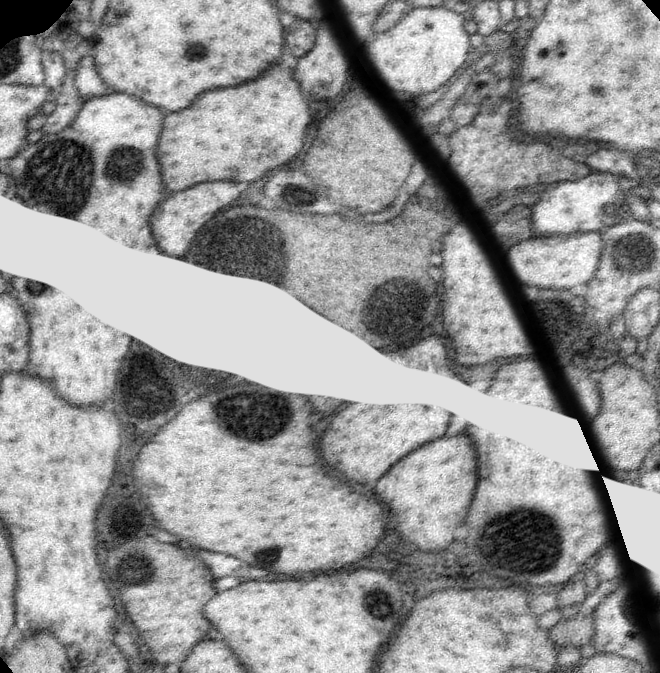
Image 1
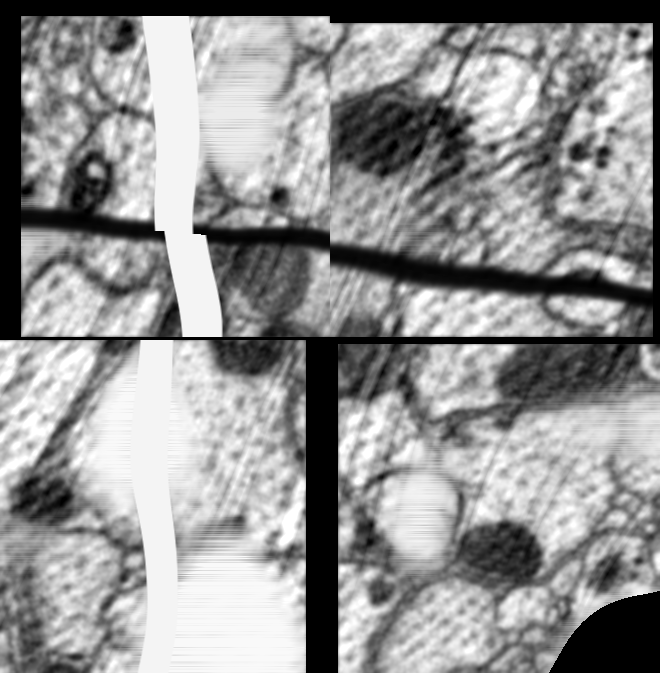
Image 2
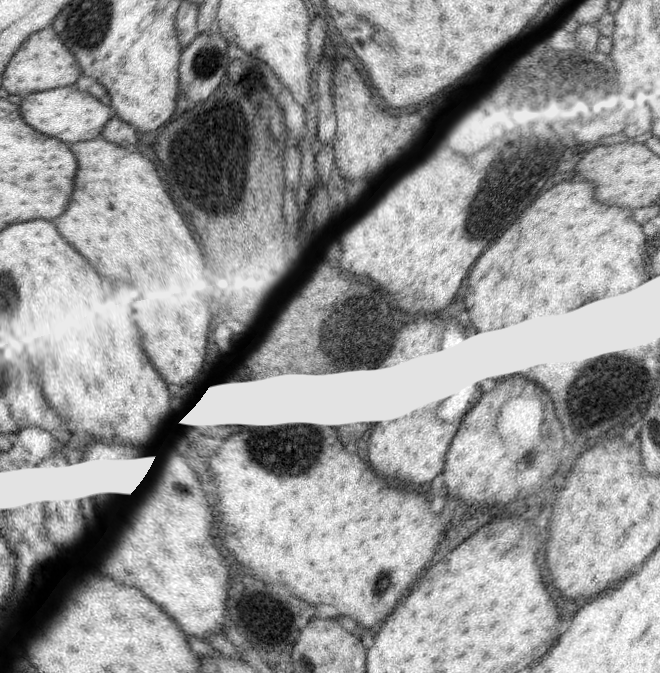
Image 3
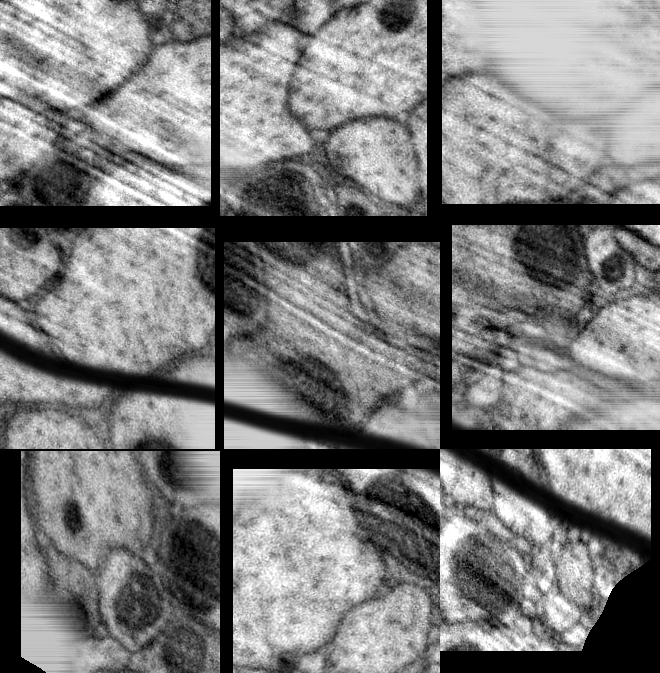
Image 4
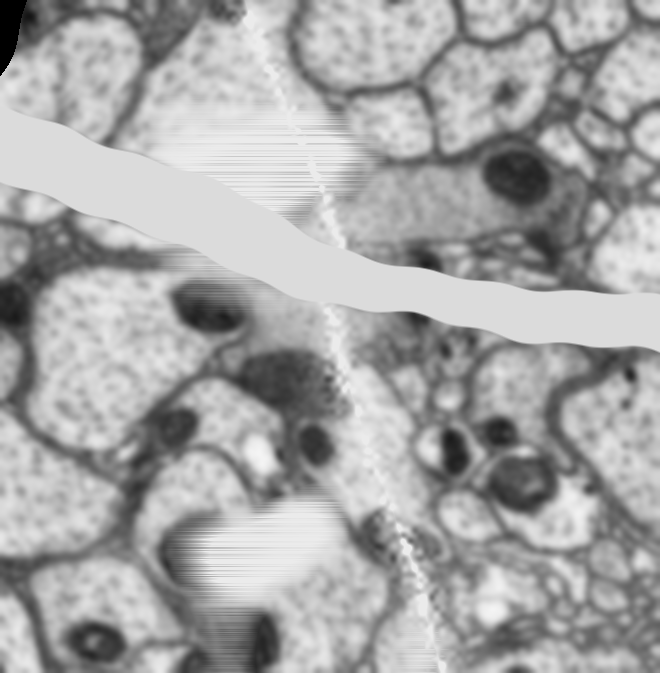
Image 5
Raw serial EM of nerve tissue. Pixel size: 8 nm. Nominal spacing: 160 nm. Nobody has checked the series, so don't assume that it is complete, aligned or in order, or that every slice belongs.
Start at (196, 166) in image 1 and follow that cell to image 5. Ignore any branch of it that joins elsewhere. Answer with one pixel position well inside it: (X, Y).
(478, 95)

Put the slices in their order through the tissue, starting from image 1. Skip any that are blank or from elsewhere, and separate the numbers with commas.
1, 2, 3, 4, 5

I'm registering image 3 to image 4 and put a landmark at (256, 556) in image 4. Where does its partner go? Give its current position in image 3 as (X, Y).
(543, 303)

